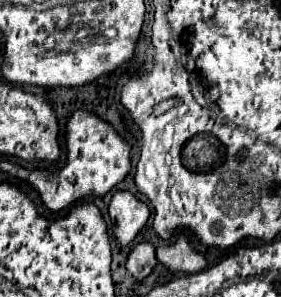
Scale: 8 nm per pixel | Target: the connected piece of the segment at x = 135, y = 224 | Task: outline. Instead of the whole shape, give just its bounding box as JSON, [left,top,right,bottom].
[109,191,149,247]

